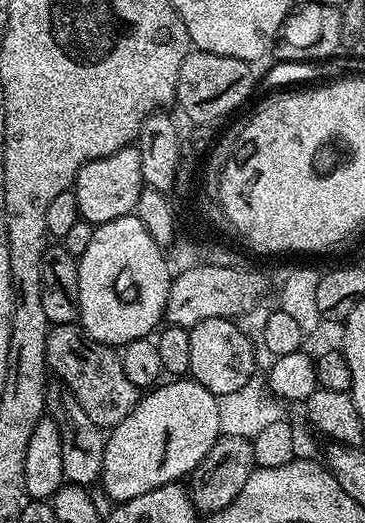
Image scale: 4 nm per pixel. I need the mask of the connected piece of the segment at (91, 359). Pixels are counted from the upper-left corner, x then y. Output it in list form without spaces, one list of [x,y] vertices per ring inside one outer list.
[[[55,324],[48,332],[45,364],[75,397],[90,421],[103,431],[120,424],[140,400],[140,389],[127,380],[119,363],[119,354],[104,343],[95,342],[75,324]]]

